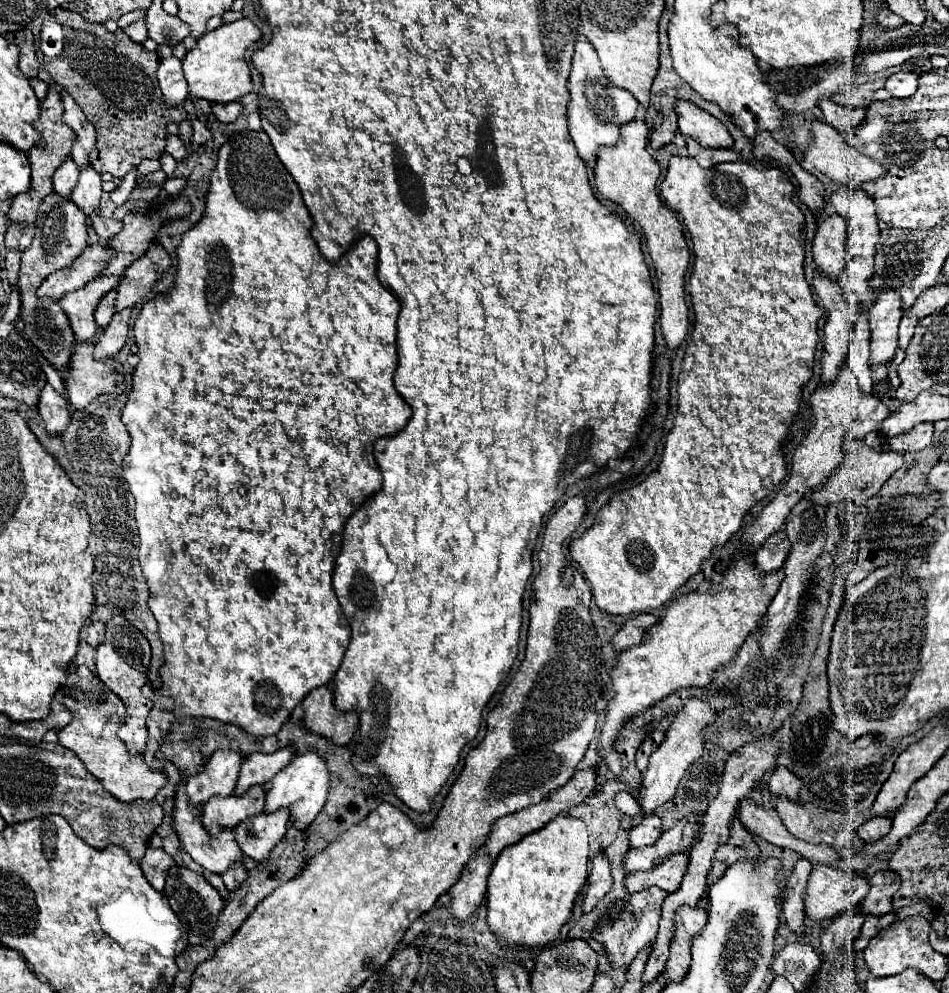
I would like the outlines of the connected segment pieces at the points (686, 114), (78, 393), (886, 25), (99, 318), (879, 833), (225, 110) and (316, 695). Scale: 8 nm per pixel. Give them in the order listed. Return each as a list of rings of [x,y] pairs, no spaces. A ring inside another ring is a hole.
[[[687,99],[675,103],[675,113],[679,117],[679,131],[683,135],[695,137],[705,147],[731,147],[733,139],[727,127],[705,109],[693,105]]]
[[[75,343],[69,367],[61,371],[61,379],[67,391],[67,401],[75,411],[85,409],[93,397],[101,393],[125,391],[125,377],[119,371],[119,363],[115,359],[95,361],[93,343]]]
[[[877,13],[875,15],[875,27],[881,27],[881,29],[897,29],[903,23],[905,21],[901,17],[897,17],[895,13]]]
[[[113,289],[113,291],[105,293],[103,299],[99,301],[97,311],[95,311],[95,321],[97,321],[99,327],[105,327],[105,325],[111,321],[113,313],[115,313],[115,307],[113,307],[113,303],[115,303],[115,295],[117,295],[117,293],[115,293],[115,289]]]
[[[871,817],[859,827],[859,837],[863,841],[877,841],[891,829],[891,817]]]
[[[233,101],[233,103],[229,103],[229,105],[213,105],[211,111],[213,111],[213,117],[215,117],[217,121],[221,121],[221,123],[231,123],[231,121],[235,121],[235,119],[239,117],[239,113],[241,113],[241,103],[239,103],[239,101]]]
[[[321,685],[321,687],[313,689],[303,699],[303,709],[305,709],[303,723],[307,729],[329,737],[337,745],[351,743],[351,739],[359,727],[357,713],[355,711],[337,711],[337,707],[333,703],[331,685]]]

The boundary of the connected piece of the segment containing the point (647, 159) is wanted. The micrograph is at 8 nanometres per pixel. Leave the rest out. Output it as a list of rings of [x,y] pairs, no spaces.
[[[631,121],[623,125],[621,137],[615,147],[601,149],[597,155],[595,165],[595,185],[601,197],[617,203],[625,209],[625,213],[639,223],[645,233],[647,249],[655,265],[657,281],[659,281],[659,305],[661,305],[661,331],[667,343],[667,357],[681,347],[689,327],[689,309],[685,305],[685,271],[689,267],[689,249],[685,245],[685,237],[681,225],[671,209],[663,205],[657,195],[657,181],[661,175],[659,163],[647,153],[647,139],[649,139],[651,125],[647,121]]]

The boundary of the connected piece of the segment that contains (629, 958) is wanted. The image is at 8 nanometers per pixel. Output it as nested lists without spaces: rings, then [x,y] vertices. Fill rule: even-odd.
[[[649,887],[637,893],[627,893],[627,901],[615,901],[607,907],[607,913],[599,919],[597,927],[593,929],[593,939],[603,945],[605,955],[611,961],[611,967],[629,969],[637,953],[655,943],[657,923],[661,917],[661,903],[665,895],[667,893],[663,889]]]

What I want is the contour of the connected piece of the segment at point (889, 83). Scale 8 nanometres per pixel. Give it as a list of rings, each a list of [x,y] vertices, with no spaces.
[[[899,71],[887,77],[885,81],[885,89],[893,95],[893,97],[911,97],[917,89],[917,75],[911,71]]]

